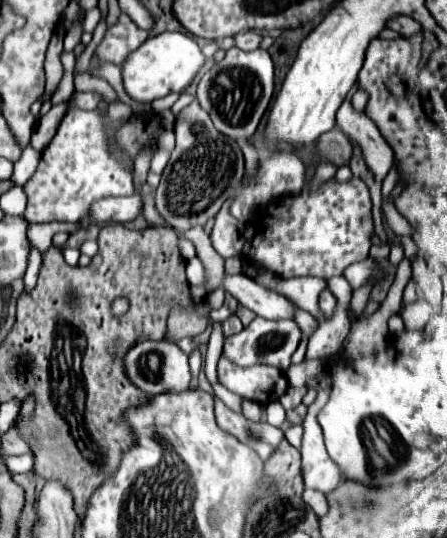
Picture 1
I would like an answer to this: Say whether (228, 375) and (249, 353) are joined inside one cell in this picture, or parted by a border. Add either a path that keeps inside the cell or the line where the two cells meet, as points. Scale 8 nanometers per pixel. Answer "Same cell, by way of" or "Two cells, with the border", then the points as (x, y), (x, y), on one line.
Two cells, with the border (222, 356), (227, 357), (235, 365), (240, 365), (241, 367), (265, 364), (274, 365), (281, 369), (281, 371), (286, 372)

